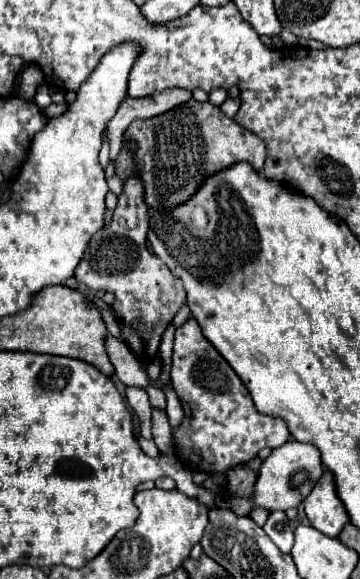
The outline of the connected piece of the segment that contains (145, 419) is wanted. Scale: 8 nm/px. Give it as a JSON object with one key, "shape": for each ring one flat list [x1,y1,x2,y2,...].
{"shape":[[126,388,126,398,128,398,128,404,132,406,134,414,138,416,140,420,140,434,144,438,152,438,152,432,150,432,150,400,148,400,148,394,142,390,142,388]]}

